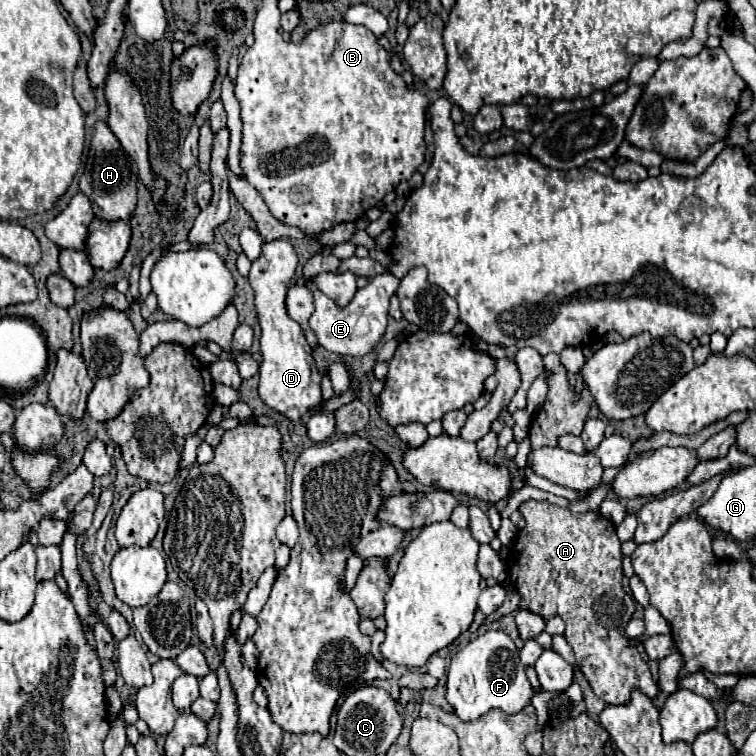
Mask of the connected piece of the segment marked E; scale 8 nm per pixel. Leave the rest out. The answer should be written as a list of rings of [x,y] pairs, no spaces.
[[[389,272],[371,278],[365,288],[357,290],[355,298],[345,308],[339,308],[317,286],[311,286],[311,282],[307,282],[307,288],[313,292],[313,298],[315,298],[315,312],[309,318],[309,326],[315,332],[317,342],[323,348],[327,348],[329,352],[339,354],[339,356],[365,356],[381,340],[381,336],[387,328],[389,300],[393,294],[397,294],[399,280],[395,276],[391,276]]]

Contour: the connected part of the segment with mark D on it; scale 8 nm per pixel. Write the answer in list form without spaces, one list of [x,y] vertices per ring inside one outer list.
[[[287,240],[265,242],[259,260],[251,264],[249,282],[255,290],[255,306],[261,324],[261,354],[263,362],[259,366],[259,398],[283,414],[285,418],[297,422],[303,414],[313,412],[321,404],[321,374],[315,368],[311,346],[305,340],[301,326],[287,316],[285,294],[291,276],[297,268],[297,254]]]

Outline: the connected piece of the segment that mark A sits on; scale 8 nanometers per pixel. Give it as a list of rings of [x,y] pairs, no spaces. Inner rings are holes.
[[[523,502],[519,512],[525,518],[525,528],[519,530],[515,546],[509,550],[507,568],[509,578],[515,584],[521,596],[521,610],[531,610],[541,618],[549,620],[553,616],[561,616],[567,630],[565,640],[575,652],[577,666],[581,668],[583,676],[591,684],[593,692],[605,700],[607,704],[625,704],[629,702],[629,694],[633,688],[639,688],[649,698],[657,698],[659,688],[653,684],[651,672],[643,658],[639,656],[637,648],[625,634],[625,628],[635,612],[635,602],[623,590],[623,570],[621,570],[621,542],[615,536],[615,526],[599,512],[585,512],[575,514],[569,508],[553,506],[549,502]]]

